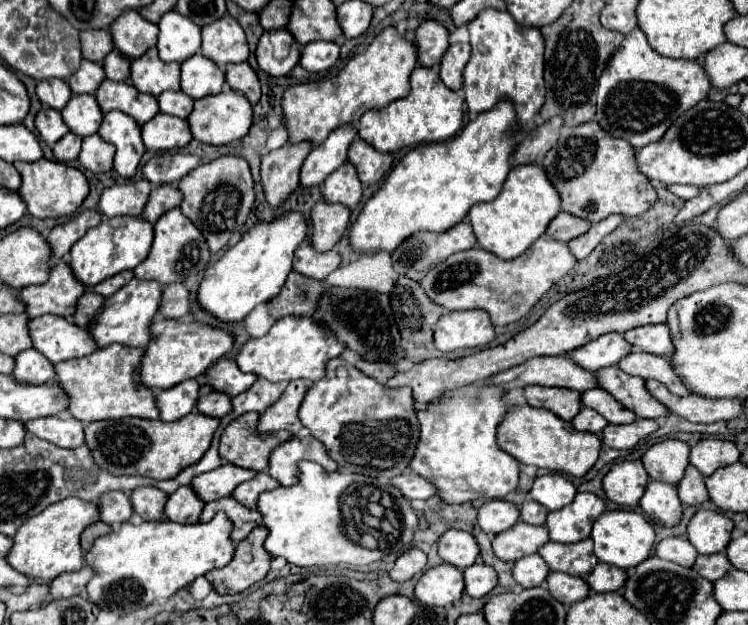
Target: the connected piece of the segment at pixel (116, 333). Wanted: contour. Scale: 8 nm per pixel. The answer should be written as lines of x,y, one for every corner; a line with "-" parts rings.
136,277
120,291
116,291
112,297
108,297
104,301
102,313
96,315
94,323
90,325
90,333
94,335
98,347
102,349
112,343
130,345
130,347
148,345
148,341
152,341
152,333
148,333
148,325
152,325
152,319
160,309
160,297
162,297
162,285
156,285
156,281
136,281

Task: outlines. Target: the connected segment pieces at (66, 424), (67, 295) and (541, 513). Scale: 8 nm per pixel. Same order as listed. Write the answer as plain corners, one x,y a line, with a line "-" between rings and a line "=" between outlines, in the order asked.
42,417
32,419
26,423
28,433
42,437
58,447
76,449
84,443
84,427
82,421
76,421
74,417
=
66,254
54,263
46,283
30,285
20,291
20,301
26,303
26,313
30,317
52,313
70,319
74,315
76,301
84,295
86,285
80,285
72,277
69,258
70,254
=
524,501
522,509
520,509
520,519
524,523
530,523
530,525
544,525
546,515
548,515
548,509
544,509
536,501

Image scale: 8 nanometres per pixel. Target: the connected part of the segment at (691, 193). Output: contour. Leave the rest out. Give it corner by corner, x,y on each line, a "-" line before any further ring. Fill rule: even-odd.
670,185
670,187
666,187
670,193
674,193
674,195
678,195
678,197
684,197
684,199
692,199
692,197
696,197
698,195
698,187
686,187
686,185

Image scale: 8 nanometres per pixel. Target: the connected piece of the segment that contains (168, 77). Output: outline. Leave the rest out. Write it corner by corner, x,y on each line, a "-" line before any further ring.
148,49
130,65
130,81
140,93
158,97
164,91
180,89
180,65
158,59
158,49

